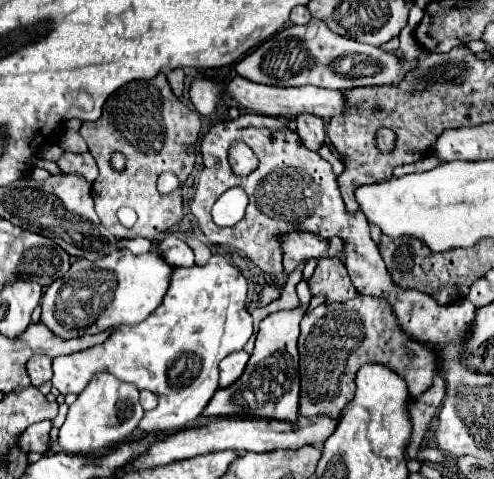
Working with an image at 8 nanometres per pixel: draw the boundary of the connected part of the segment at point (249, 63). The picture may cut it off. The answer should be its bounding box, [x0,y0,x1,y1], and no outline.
[236,19,414,89]

